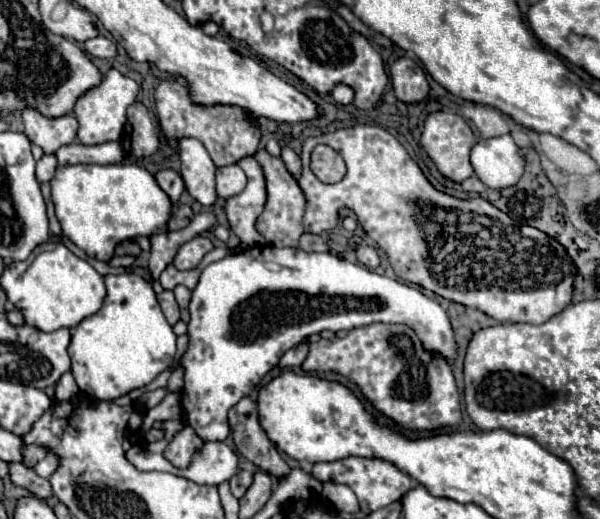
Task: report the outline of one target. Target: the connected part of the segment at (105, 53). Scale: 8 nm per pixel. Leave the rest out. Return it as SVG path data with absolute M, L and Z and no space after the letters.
M101 35L89 39L89 41L85 43L85 49L87 49L87 53L93 55L93 57L107 57L107 59L109 59L109 57L115 57L115 55L117 55L115 43L111 43L109 39L105 39L105 37L101 37Z

